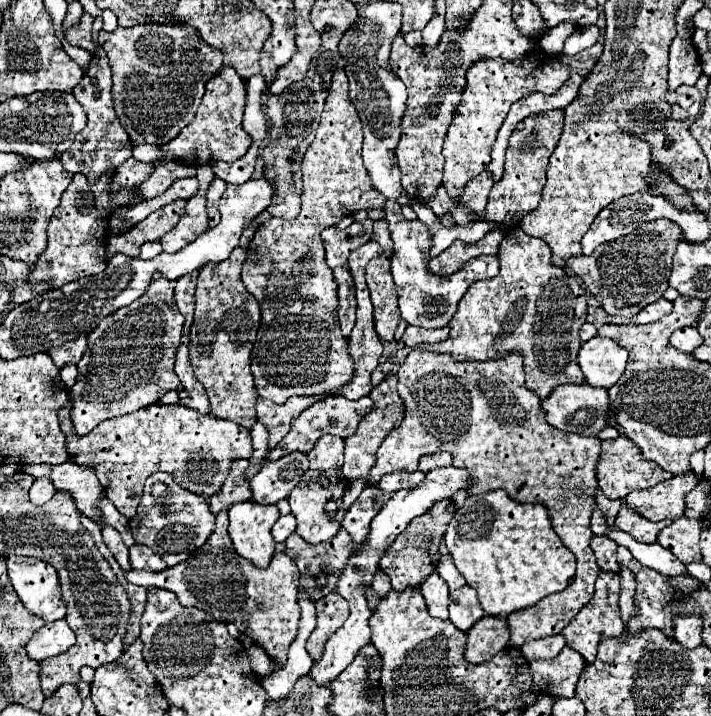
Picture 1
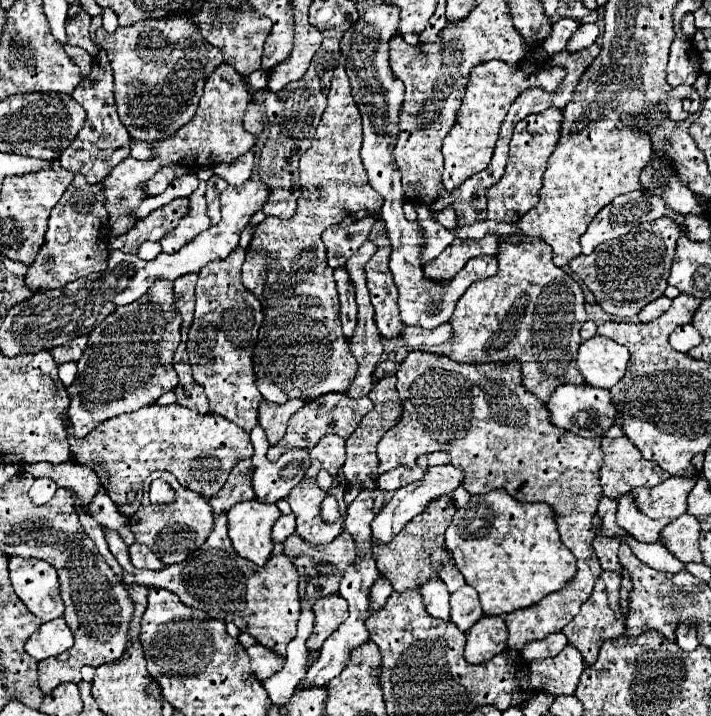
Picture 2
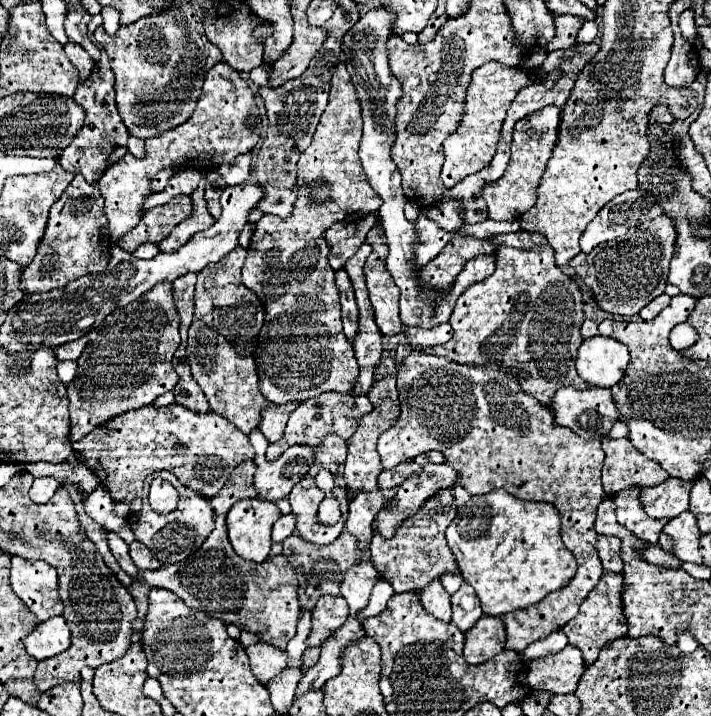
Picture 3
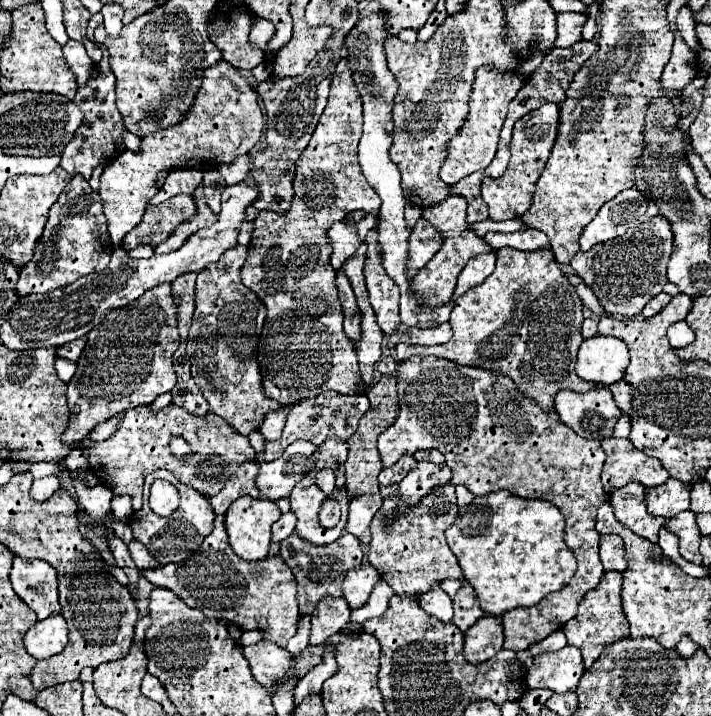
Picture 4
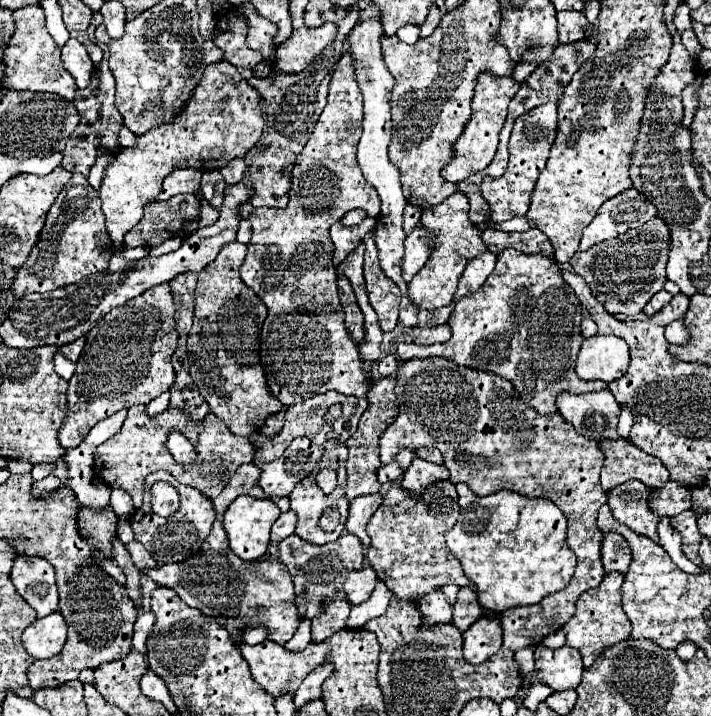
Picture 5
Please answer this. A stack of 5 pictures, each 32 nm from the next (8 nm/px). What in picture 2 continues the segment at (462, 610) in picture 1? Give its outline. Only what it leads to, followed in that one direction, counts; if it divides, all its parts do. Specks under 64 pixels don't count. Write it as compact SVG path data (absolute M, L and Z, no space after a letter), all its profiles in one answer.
M464 584L450 596L450 620L462 630L470 630L480 618L484 616L480 608L478 594L474 592L472 586Z

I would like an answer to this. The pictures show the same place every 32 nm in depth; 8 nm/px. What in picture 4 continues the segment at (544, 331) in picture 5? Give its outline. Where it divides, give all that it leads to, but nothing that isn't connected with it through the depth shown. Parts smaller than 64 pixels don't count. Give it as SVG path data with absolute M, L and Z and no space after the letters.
M500 248L496 252L496 270L476 288L462 294L452 310L452 340L438 346L398 344L396 358L404 362L408 356L442 356L462 366L498 370L514 380L526 396L534 398L544 412L552 412L554 396L560 388L586 392L600 388L582 380L574 372L574 350L582 344L580 324L582 300L576 288L554 260L552 250L520 252Z

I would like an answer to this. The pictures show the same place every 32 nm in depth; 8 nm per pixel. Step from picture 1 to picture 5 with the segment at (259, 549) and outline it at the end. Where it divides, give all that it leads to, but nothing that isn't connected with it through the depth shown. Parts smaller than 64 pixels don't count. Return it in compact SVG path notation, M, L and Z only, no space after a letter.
M238 496L228 510L224 512L224 528L230 540L230 548L236 556L240 556L242 560L258 560L266 554L268 544L270 544L270 526L274 524L274 520L280 516L278 506L270 500L258 500L252 496Z

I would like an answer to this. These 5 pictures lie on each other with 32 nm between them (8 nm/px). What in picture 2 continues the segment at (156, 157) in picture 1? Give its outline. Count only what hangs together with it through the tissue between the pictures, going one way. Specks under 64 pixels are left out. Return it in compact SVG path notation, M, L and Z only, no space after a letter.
M132 140L132 142L130 142L130 148L132 148L132 156L134 156L136 160L150 160L150 158L154 156L150 144L146 144L146 142L136 142L136 140Z

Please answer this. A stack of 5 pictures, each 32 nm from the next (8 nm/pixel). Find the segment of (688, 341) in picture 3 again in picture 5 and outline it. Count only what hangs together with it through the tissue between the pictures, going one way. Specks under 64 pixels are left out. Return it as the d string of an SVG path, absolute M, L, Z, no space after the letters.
M676 320L676 322L672 322L672 324L666 326L666 340L670 344L676 344L676 346L686 344L690 340L690 334L688 334L688 330L686 330L686 326L684 326L682 320Z

